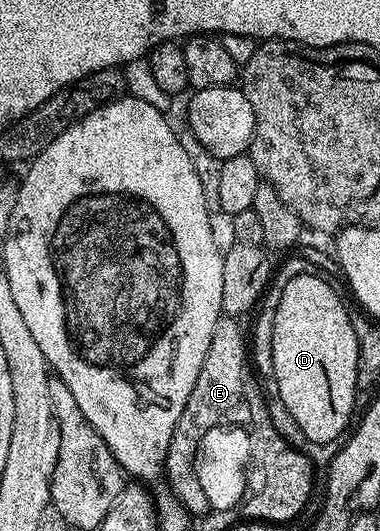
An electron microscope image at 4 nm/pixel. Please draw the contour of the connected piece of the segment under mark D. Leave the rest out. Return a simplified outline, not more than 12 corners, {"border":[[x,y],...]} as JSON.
{"border":[[292,277],[272,382],[310,443],[341,440],[359,394],[350,311]]}

